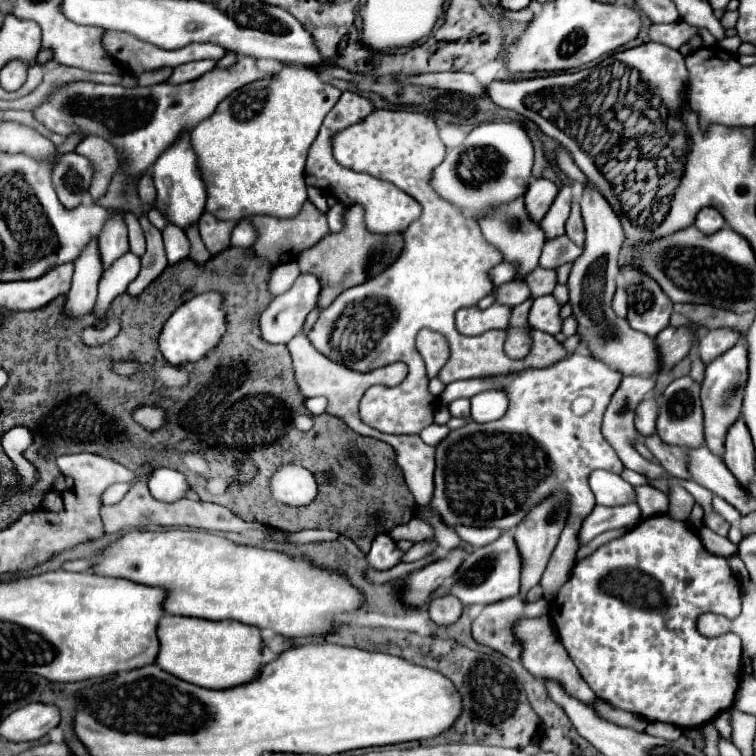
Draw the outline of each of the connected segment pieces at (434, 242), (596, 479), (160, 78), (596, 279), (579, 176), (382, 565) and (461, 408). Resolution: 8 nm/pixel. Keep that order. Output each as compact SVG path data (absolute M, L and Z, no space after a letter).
M374 110L362 122L336 132L332 138L332 154L338 164L396 184L406 194L416 198L424 208L422 218L416 220L412 226L408 226L408 230L404 232L406 246L404 246L404 254L400 254L398 262L388 266L388 270L384 270L384 274L378 274L376 278L370 278L368 282L348 288L344 294L340 294L328 308L322 310L318 322L306 334L318 352L322 352L330 360L338 362L350 370L356 370L356 372L370 372L378 366L388 365L388 362L390 364L404 362L408 366L408 376L402 384L398 384L396 388L386 388L382 385L371 386L364 393L364 398L360 400L360 418L368 426L372 426L380 432L388 432L388 434L418 434L422 428L426 428L434 422L434 414L438 407L435 406L436 402L433 402L436 397L428 390L429 378L426 368L424 368L424 360L420 358L416 344L414 344L420 328L430 328L430 330L444 334L452 348L450 362L446 362L446 366L440 370L442 382L496 376L496 374L508 374L508 372L516 372L516 370L524 370L524 368L550 366L568 356L566 348L560 342L556 342L554 336L535 329L530 330L532 350L528 356L524 356L520 360L508 358L504 352L504 338L506 338L508 328L490 330L482 336L474 336L474 338L464 336L456 330L454 312L462 306L476 306L484 296L488 296L492 292L494 284L490 282L488 272L490 272L490 268L500 264L504 260L504 256L492 244L484 242L484 236L480 234L480 226L476 224L476 220L464 216L454 204L440 198L434 192L434 188L430 186L432 170L436 166L440 166L440 162L446 156L444 152L446 150L438 136L438 126L434 124L434 120L426 114L408 112L408 110Z
M596 470L590 476L590 488L600 506L624 506L636 500L634 486L630 486L620 476L604 470Z
M158 68L152 72L144 72L138 76L138 86L154 86L154 84L162 84L170 78L172 68Z
M592 182L584 184L580 206L586 224L586 244L582 256L572 266L568 288L570 288L570 302L574 306L574 316L578 318L578 334L582 338L582 344L590 350L592 358L606 362L620 374L656 376L660 372L660 354L654 338L646 336L644 332L632 330L628 322L624 318L618 318L610 306L616 290L614 284L616 274L620 272L618 268L620 242L624 242L620 218Z
M558 150L558 164L560 164L560 168L562 168L562 172L568 176L568 178L572 178L572 180L578 180L578 182L586 182L586 176L582 174L582 170L574 164L574 160L570 158L570 154L566 152L566 150Z
M380 532L380 534L374 536L372 548L370 548L366 560L368 560L368 566L370 566L370 568L388 570L388 568L392 568L392 566L396 566L396 564L400 562L402 554L404 554L404 552L400 552L400 550L394 546L394 540L392 540L390 536L384 534L384 532Z
M458 398L454 402L448 404L452 416L458 416L458 418L466 418L470 414L470 400L468 398Z

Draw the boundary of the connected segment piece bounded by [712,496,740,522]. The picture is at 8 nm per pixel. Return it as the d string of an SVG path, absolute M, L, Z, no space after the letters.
M714 496L714 498L712 498L712 508L714 508L722 518L726 518L726 520L730 520L730 522L736 522L736 520L740 518L740 512L738 512L734 506L730 506L728 502L724 502L720 496Z

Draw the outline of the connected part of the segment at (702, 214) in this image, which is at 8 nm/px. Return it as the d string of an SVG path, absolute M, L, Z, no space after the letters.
M708 206L708 208L702 208L702 210L698 212L694 226L696 226L698 230L702 230L704 234L714 234L716 230L720 230L720 228L726 226L726 220L724 220L724 216L722 216L716 208Z

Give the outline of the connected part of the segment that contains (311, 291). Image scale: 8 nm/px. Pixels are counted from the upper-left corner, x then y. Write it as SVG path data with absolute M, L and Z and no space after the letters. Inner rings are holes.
M300 274L296 278L294 286L286 294L276 296L272 300L272 304L262 312L262 316L260 316L262 338L266 342L272 342L272 344L288 344L294 336L302 334L306 316L318 304L318 294L320 294L320 282L318 282L318 278L312 276L312 274Z

